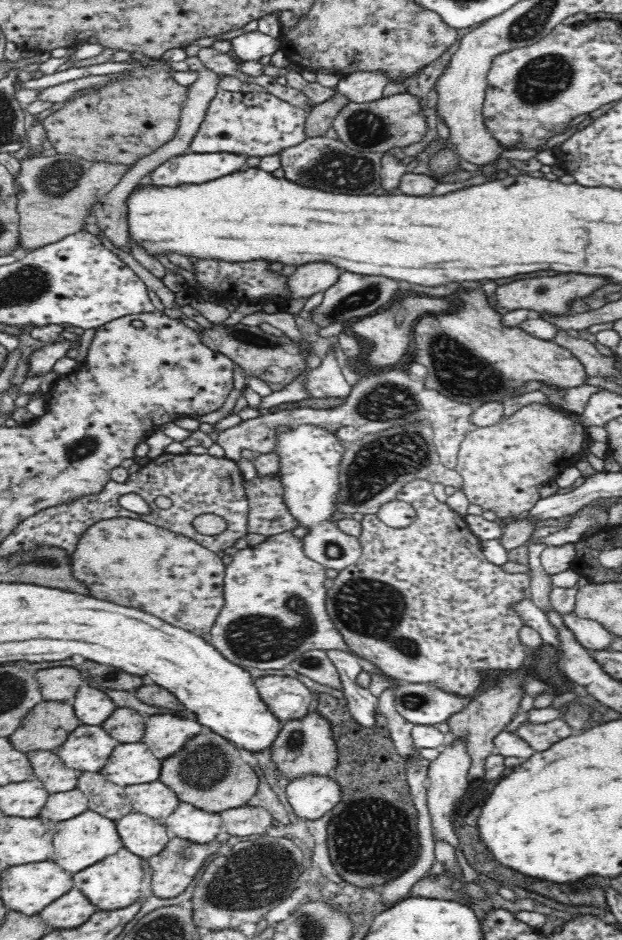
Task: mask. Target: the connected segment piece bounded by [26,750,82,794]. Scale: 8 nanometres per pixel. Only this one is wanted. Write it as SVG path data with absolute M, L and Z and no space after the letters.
M30 750L26 752L35 777L44 783L49 793L68 792L77 788L81 770L68 768L52 750Z

